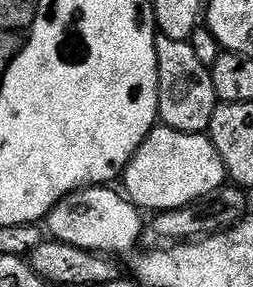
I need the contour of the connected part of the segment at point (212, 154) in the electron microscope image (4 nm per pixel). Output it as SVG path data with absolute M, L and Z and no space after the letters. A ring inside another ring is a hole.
M164 125L154 127L125 166L124 194L142 212L174 211L198 203L226 186L225 166L208 134L192 135Z

